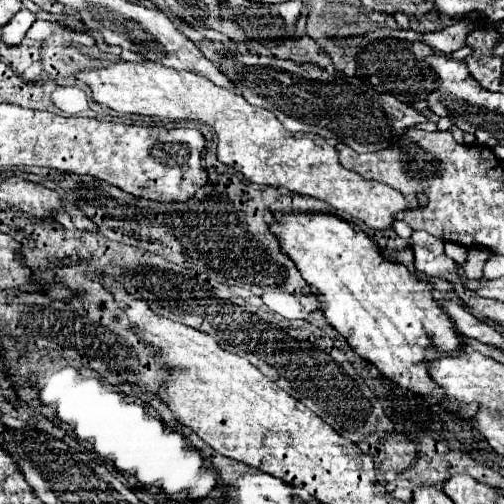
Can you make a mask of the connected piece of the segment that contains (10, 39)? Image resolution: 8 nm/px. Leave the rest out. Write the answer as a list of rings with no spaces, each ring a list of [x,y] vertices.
[[[21,9],[21,11],[1,29],[1,41],[3,41],[5,45],[9,45],[9,47],[19,45],[21,39],[25,37],[27,29],[33,25],[33,21],[35,21],[35,15],[33,15],[31,11],[27,11],[27,9]]]

